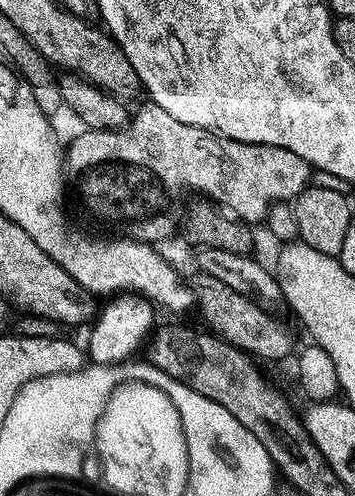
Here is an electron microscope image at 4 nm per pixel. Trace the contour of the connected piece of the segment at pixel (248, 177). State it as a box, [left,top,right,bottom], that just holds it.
[65,105,313,244]

